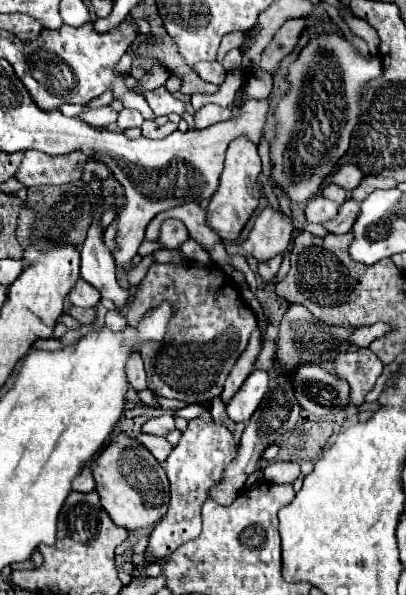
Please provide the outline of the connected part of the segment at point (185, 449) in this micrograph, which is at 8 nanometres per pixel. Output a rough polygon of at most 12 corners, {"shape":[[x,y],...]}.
{"shape":[[188,422],[164,462],[166,516],[146,558],[160,560],[202,530],[208,488],[236,456],[232,432]]}

